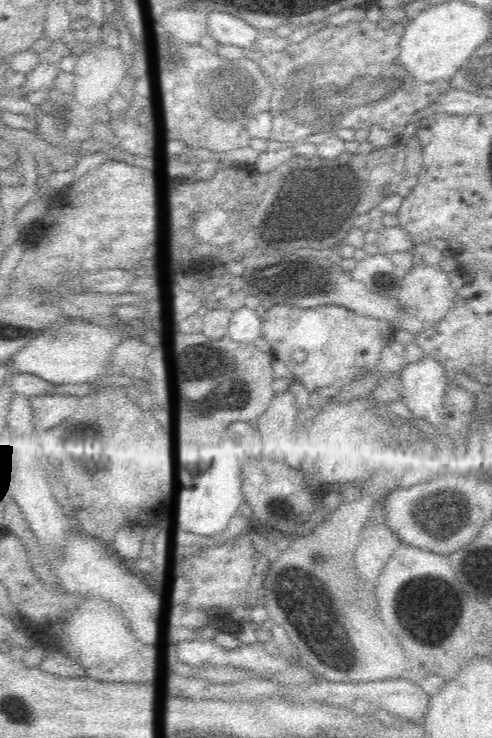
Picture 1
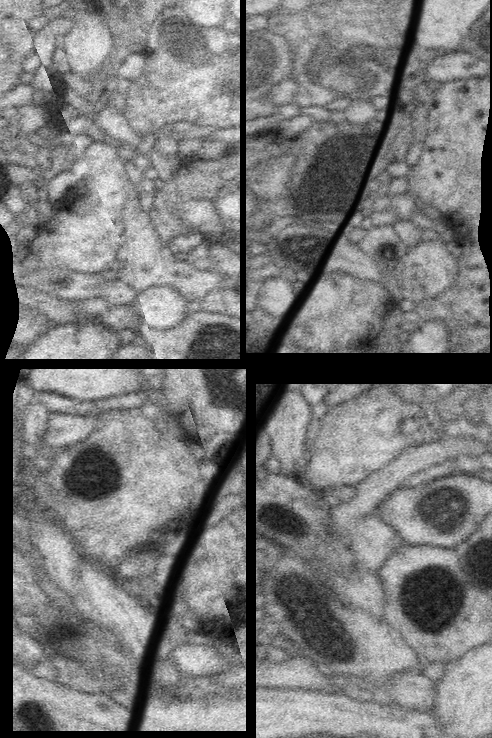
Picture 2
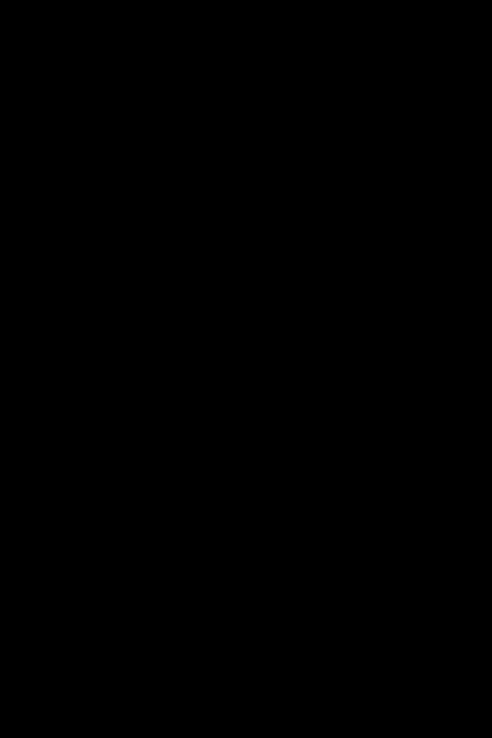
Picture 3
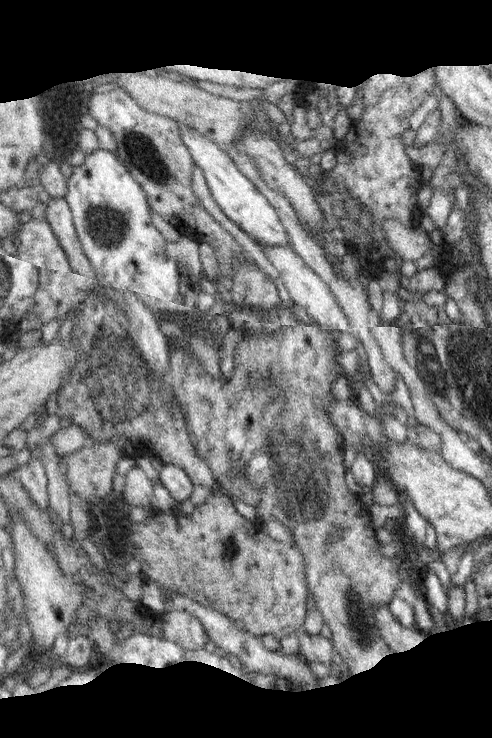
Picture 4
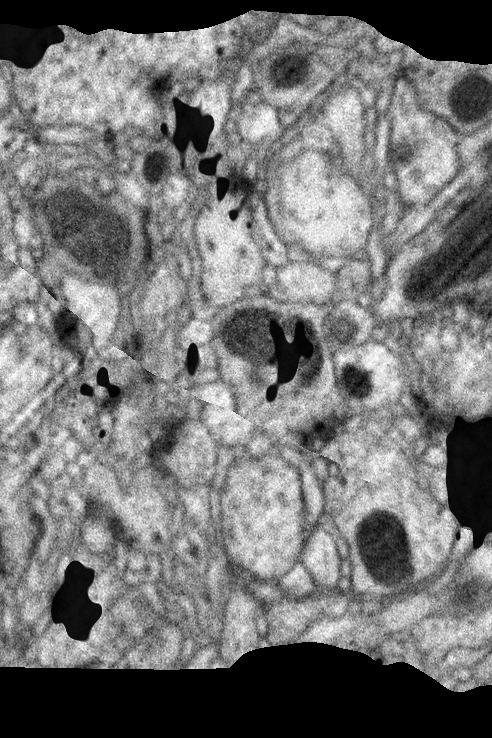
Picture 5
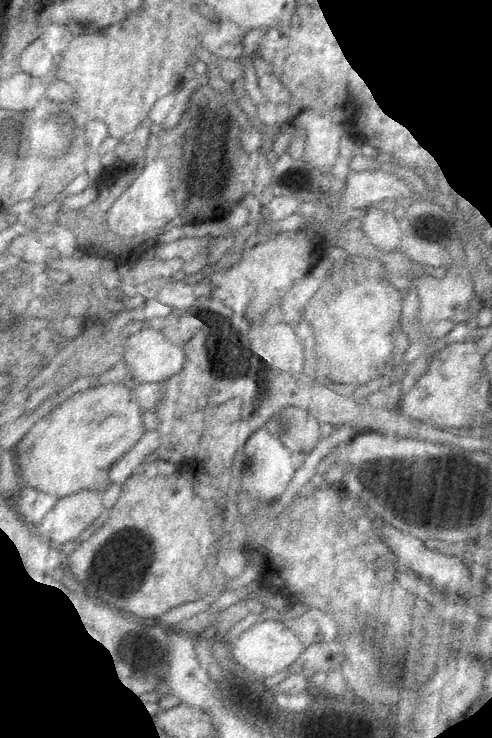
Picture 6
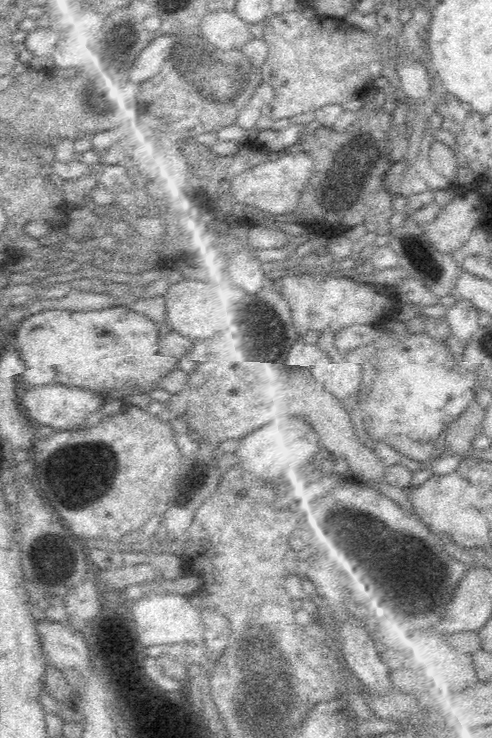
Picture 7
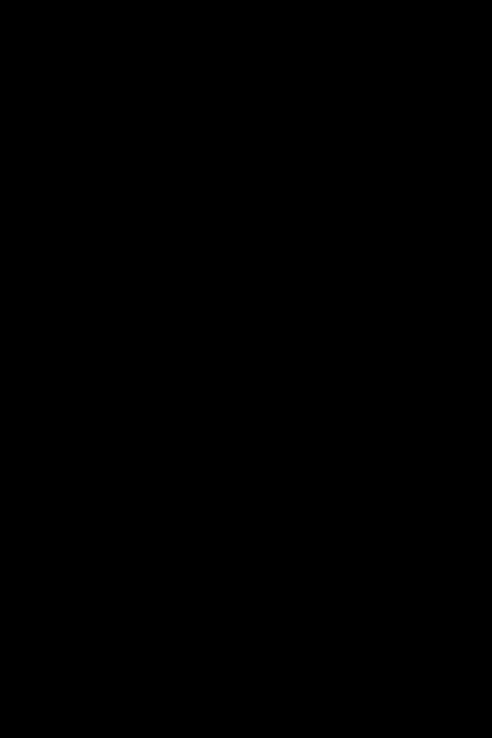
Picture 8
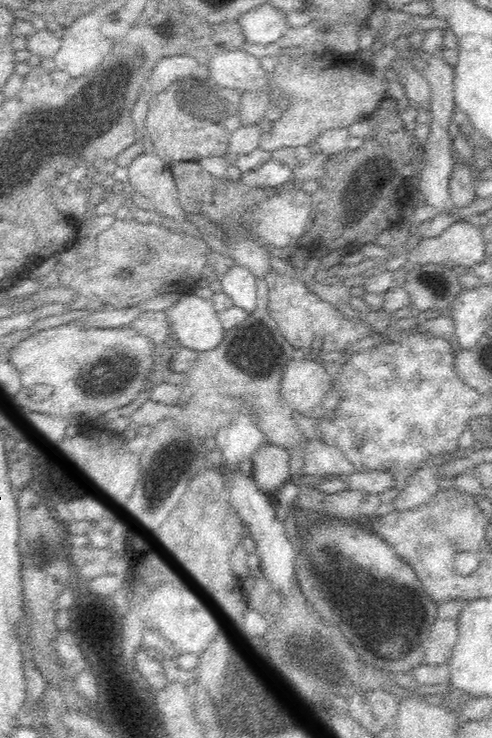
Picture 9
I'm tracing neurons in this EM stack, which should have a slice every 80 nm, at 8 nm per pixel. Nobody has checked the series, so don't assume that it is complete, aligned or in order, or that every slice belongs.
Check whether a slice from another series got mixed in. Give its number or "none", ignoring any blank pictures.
4

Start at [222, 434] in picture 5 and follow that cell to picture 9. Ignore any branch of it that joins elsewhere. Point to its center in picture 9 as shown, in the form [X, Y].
[194, 322]

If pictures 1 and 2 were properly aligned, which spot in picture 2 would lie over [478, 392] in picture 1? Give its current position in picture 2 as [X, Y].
[491, 392]

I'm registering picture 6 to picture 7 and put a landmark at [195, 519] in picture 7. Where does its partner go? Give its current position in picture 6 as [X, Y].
[244, 544]

